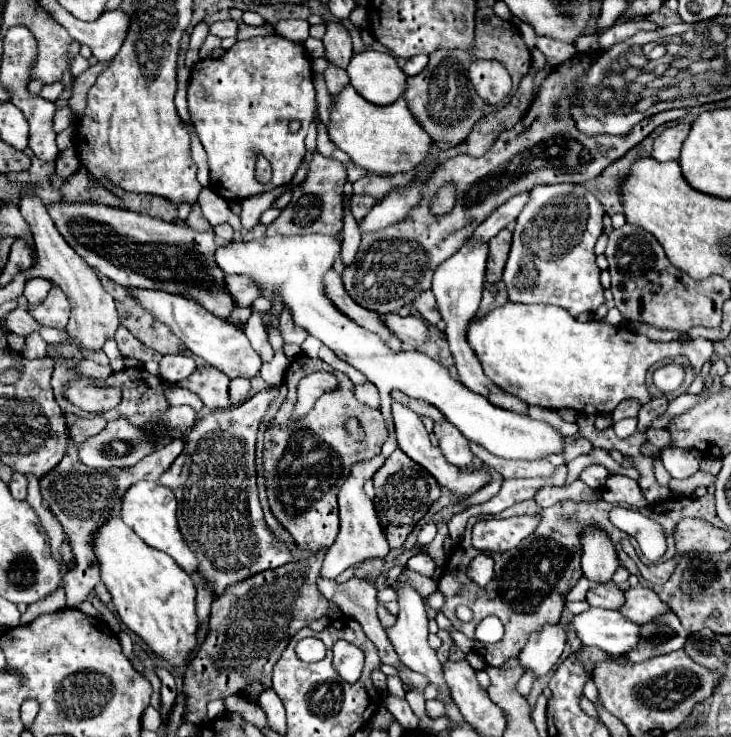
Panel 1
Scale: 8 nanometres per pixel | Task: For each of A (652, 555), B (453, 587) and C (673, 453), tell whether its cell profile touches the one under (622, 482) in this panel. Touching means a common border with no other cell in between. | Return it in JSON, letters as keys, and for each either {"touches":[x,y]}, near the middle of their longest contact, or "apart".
{"A":{"touches":[628,506]},"B":{"touches":[608,501]},"C":"apart"}

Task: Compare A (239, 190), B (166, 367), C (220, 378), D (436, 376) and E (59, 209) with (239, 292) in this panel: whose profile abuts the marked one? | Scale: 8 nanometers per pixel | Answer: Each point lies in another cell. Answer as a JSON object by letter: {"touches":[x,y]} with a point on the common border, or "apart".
{"A":"apart","B":"apart","C":"apart","D":{"touches":[250,276]},"E":{"touches":[229,292]}}

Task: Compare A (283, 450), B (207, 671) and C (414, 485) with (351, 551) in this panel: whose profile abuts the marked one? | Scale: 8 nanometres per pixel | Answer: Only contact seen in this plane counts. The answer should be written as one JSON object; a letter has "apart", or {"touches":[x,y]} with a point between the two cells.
{"A":{"touches":[337,499]},"B":{"touches":[322,563]},"C":{"touches":[379,524]}}

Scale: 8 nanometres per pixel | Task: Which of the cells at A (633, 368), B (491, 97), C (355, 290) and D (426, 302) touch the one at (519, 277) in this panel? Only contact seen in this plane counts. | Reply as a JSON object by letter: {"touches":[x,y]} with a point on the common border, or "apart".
{"A":{"touches":[545,303]},"B":"apart","C":{"touches":[557,184]},"D":"apart"}

